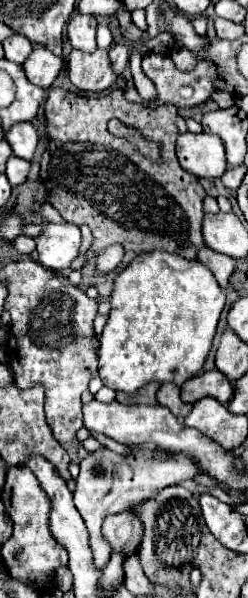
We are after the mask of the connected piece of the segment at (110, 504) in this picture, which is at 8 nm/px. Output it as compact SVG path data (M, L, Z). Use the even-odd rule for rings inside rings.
M136 446L130 448L128 454L116 454L112 450L100 450L94 454L88 454L80 462L80 476L76 478L76 490L74 490L74 504L78 512L82 514L86 528L90 532L90 550L94 556L94 566L96 570L104 570L112 546L102 534L102 522L106 514L122 512L126 508L132 508L136 504L134 498L146 500L158 490L164 490L166 486L178 484L180 480L188 480L200 474L200 470L190 462L190 458L182 458L180 454L166 454L164 450L158 450L158 446Z

